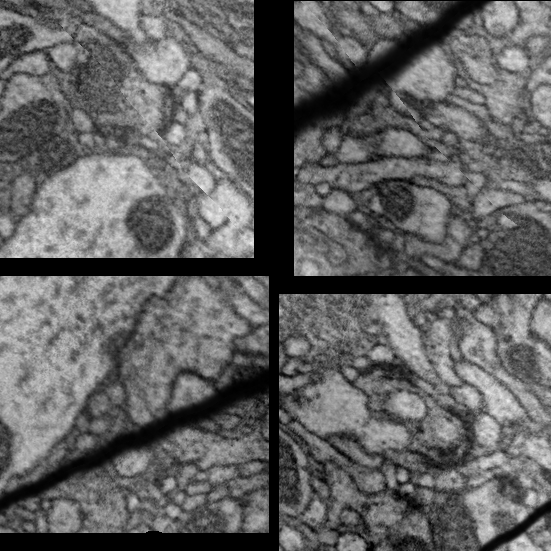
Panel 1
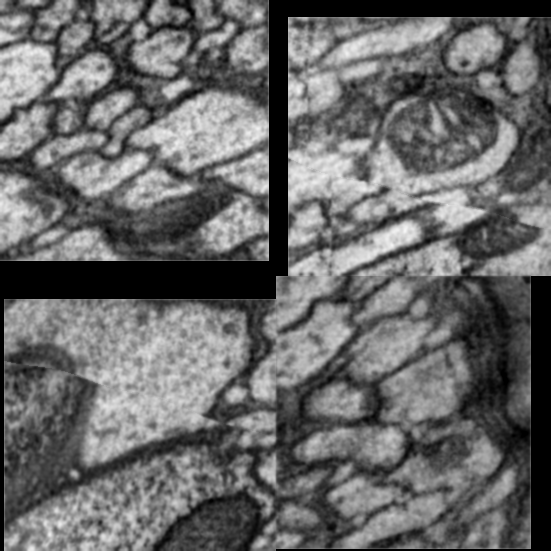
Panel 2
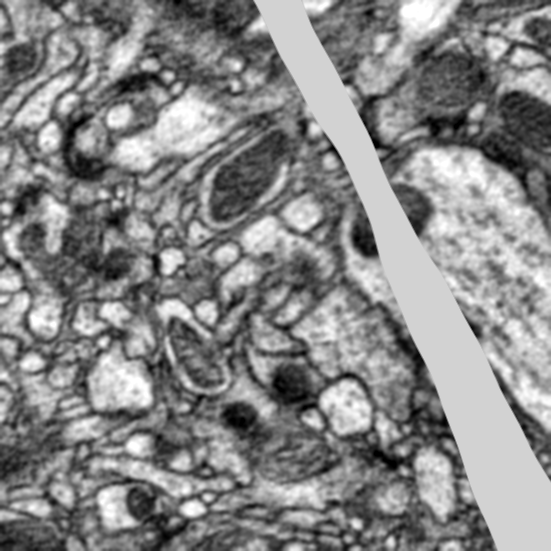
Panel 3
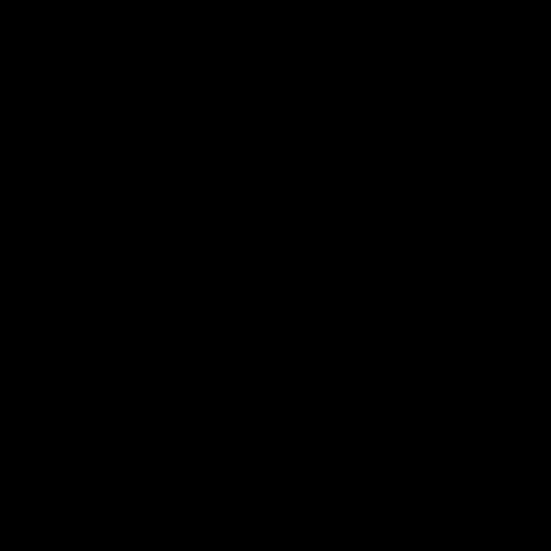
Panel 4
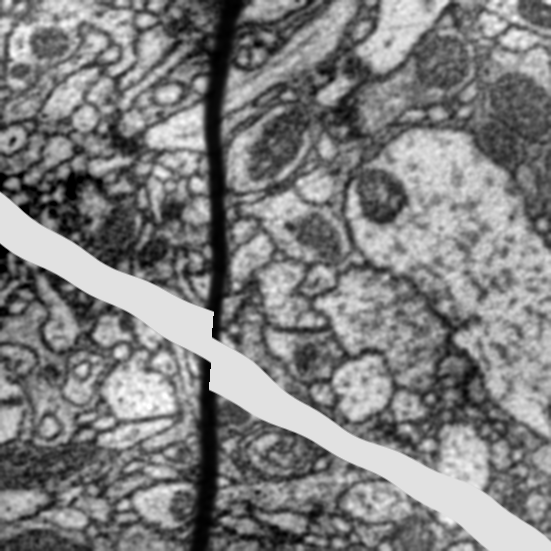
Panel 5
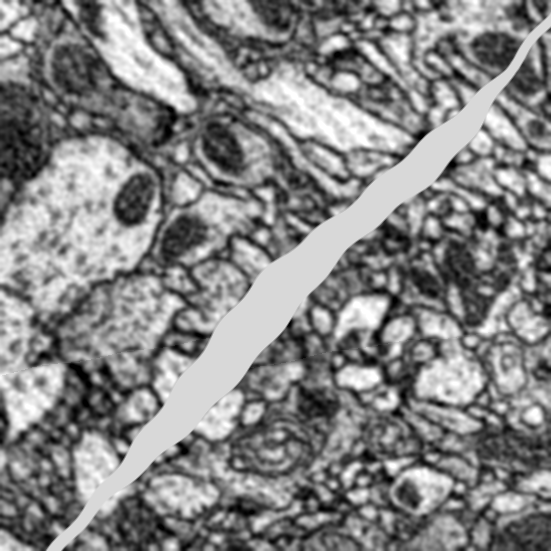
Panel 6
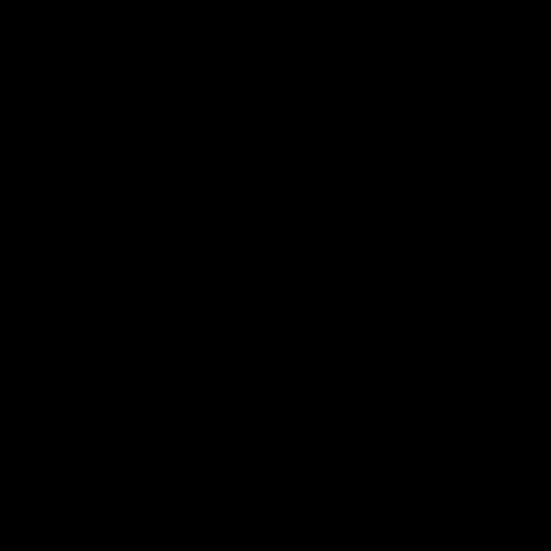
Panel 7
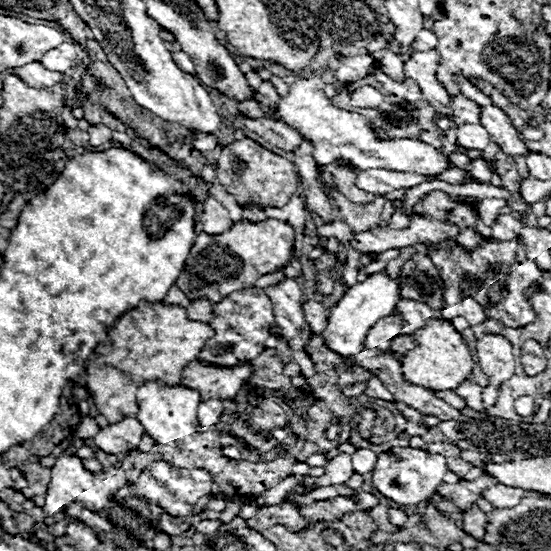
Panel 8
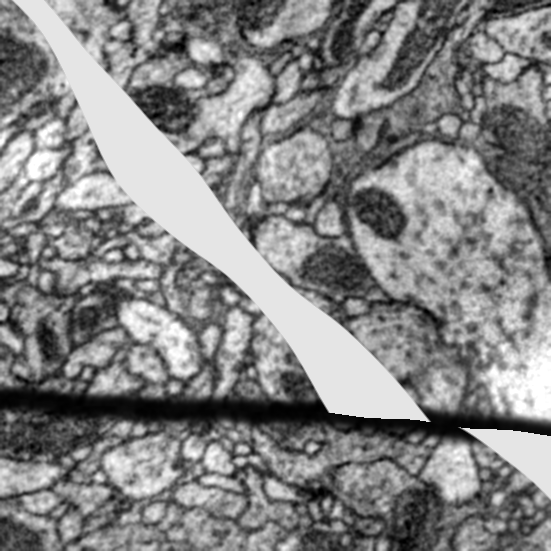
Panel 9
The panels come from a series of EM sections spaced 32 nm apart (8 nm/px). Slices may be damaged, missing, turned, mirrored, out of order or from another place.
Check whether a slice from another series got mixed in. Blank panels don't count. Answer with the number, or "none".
2

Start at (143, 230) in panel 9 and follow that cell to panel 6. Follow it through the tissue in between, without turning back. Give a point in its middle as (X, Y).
(333, 163)

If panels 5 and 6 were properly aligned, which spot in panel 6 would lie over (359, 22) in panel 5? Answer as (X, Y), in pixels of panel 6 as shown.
(160, 34)

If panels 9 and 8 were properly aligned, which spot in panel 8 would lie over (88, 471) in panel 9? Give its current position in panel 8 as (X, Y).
(460, 472)

